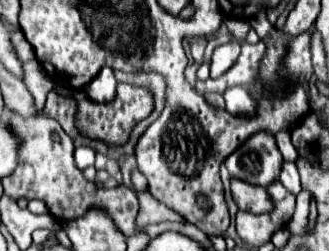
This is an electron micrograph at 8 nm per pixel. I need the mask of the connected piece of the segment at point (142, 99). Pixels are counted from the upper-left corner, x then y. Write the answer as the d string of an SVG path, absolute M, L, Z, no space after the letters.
M117 84L117 94L111 102L95 102L89 100L85 92L75 92L73 94L77 102L77 114L75 114L75 126L81 136L91 138L91 140L101 140L107 146L123 146L127 144L131 130L137 122L145 120L153 112L153 92L145 86L133 86L133 84Z

